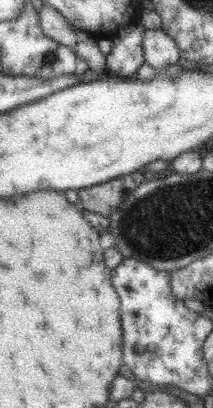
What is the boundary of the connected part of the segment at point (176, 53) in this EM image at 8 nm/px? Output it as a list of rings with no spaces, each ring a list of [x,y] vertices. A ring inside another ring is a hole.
[[[146,29],[143,36],[145,62],[158,72],[176,64],[181,57],[180,49],[174,39],[160,29]]]

